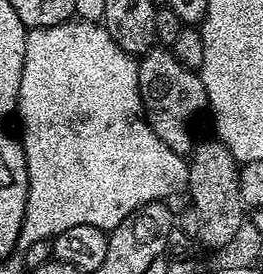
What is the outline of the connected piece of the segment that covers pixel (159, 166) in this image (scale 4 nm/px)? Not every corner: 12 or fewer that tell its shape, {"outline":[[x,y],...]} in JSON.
{"outline":[[101,24],[26,31],[17,248],[186,187]]}

